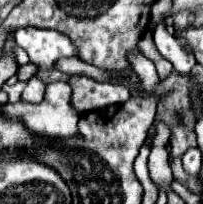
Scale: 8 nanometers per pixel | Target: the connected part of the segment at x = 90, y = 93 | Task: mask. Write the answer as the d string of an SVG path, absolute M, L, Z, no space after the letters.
M73 77L69 85L73 89L71 103L81 113L99 111L109 105L121 105L129 99L129 91L125 87L97 83L87 77Z

